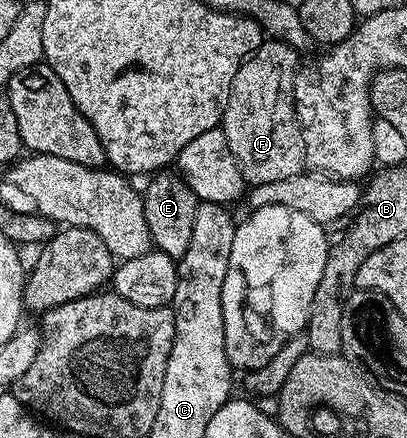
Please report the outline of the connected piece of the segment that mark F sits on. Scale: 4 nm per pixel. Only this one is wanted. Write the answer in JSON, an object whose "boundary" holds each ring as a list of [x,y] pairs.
{"boundary":[[[265,40],[261,42],[260,47],[251,54],[238,68],[238,72],[232,81],[230,88],[230,96],[226,100],[226,108],[222,119],[222,129],[226,136],[226,144],[228,151],[232,153],[232,157],[236,159],[240,173],[244,175],[245,183],[257,186],[258,184],[270,184],[270,180],[286,180],[286,176],[298,176],[305,173],[306,163],[304,161],[304,141],[300,135],[300,124],[296,121],[296,101],[292,93],[294,92],[294,80],[296,79],[296,71],[298,69],[298,61],[296,62],[297,51],[284,42],[277,40]]]}

